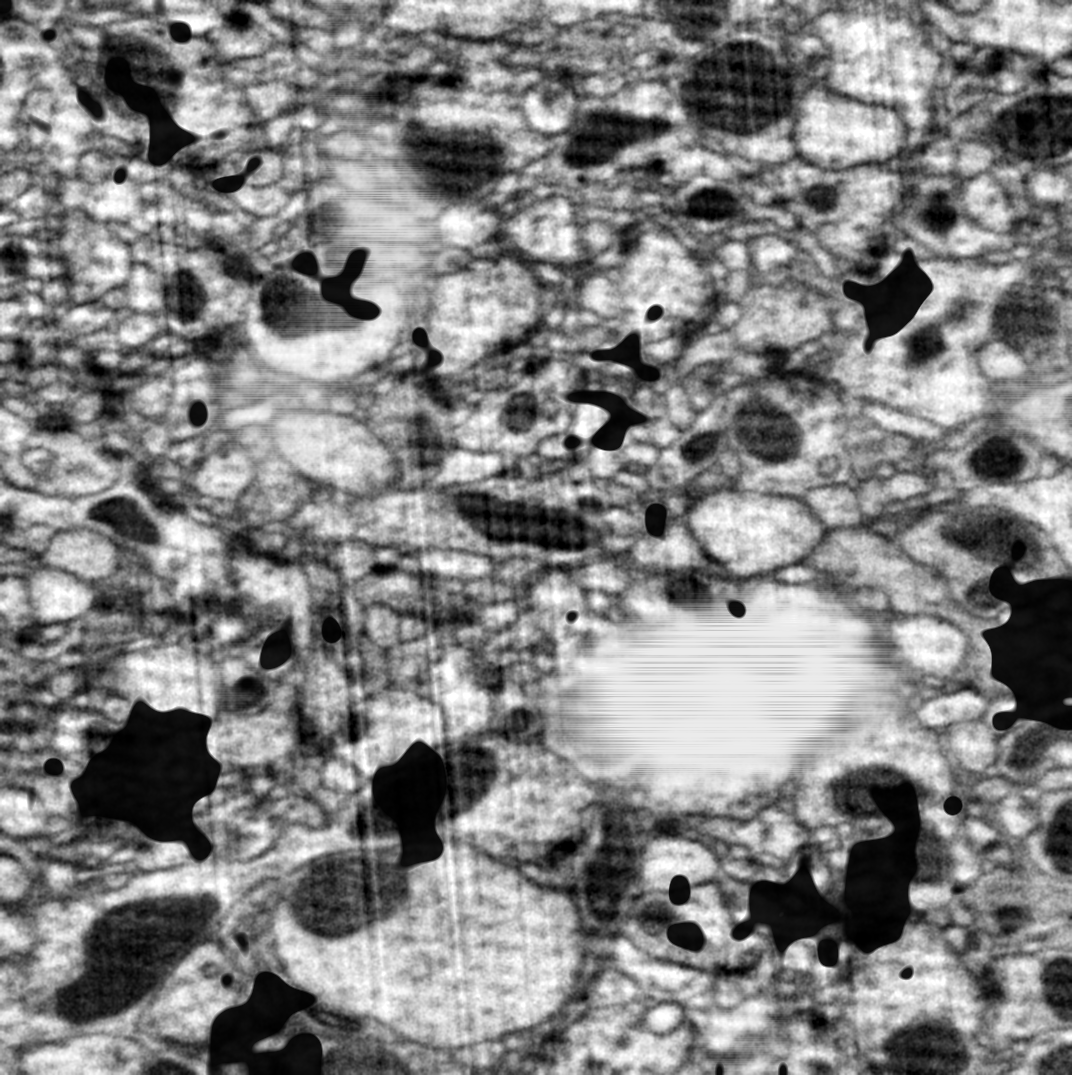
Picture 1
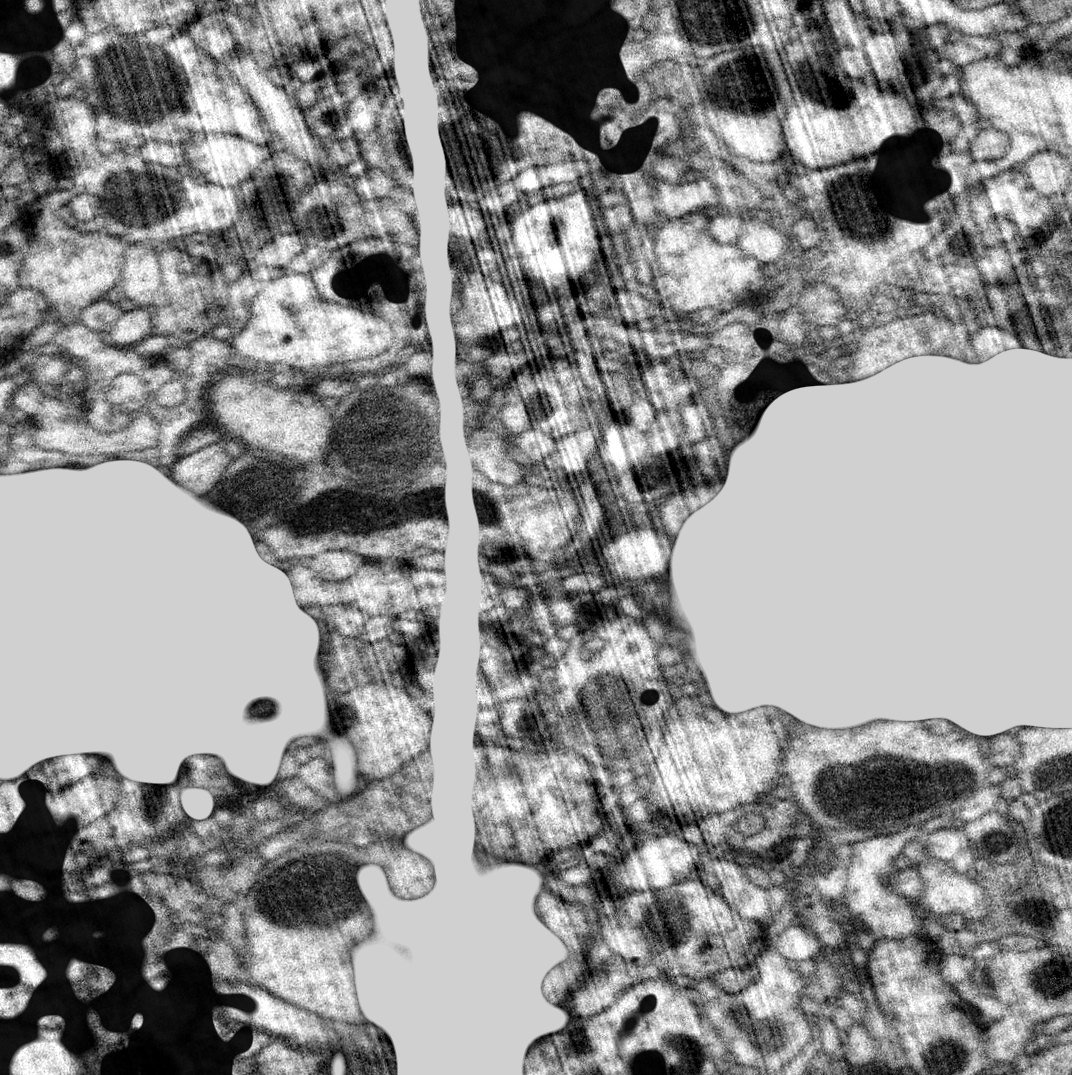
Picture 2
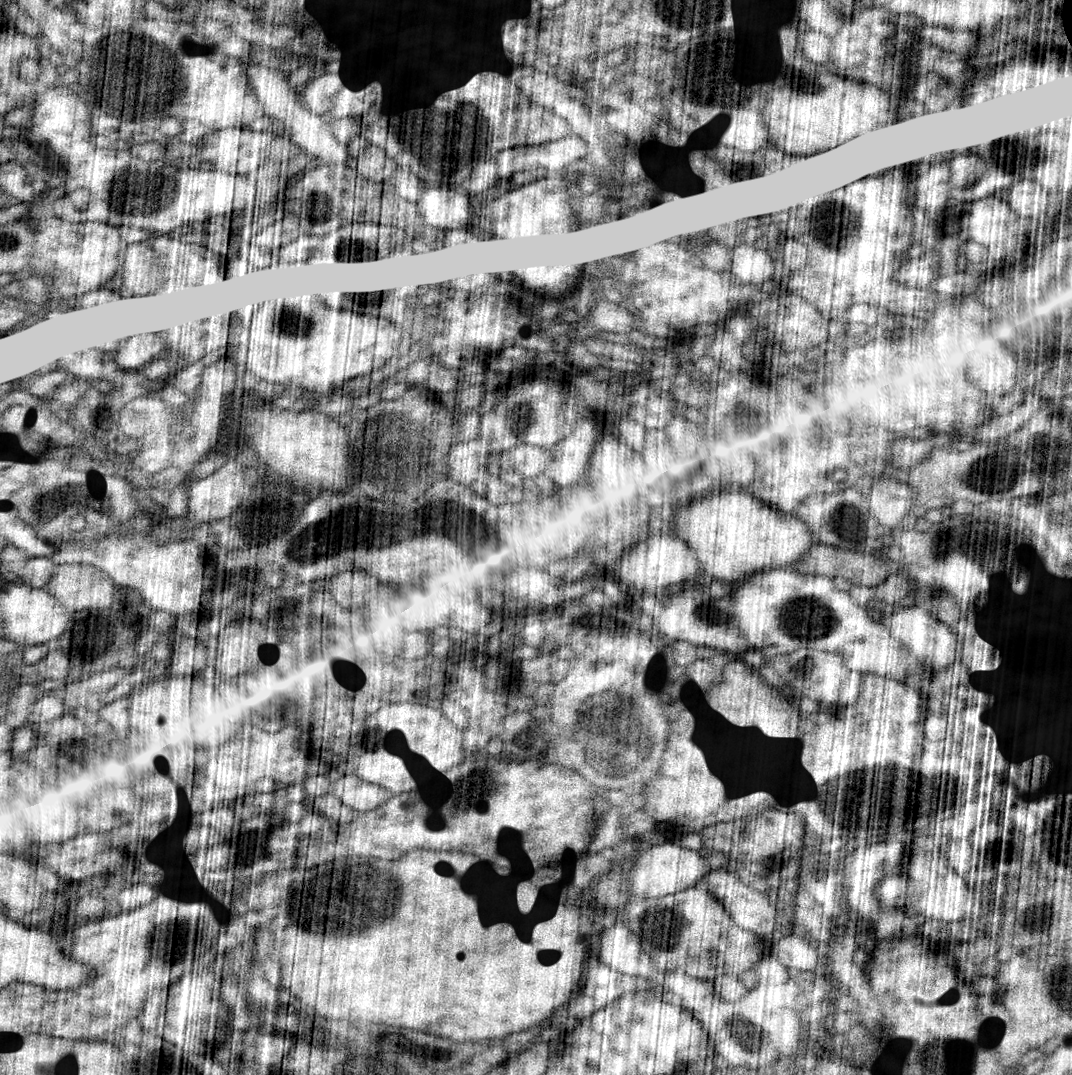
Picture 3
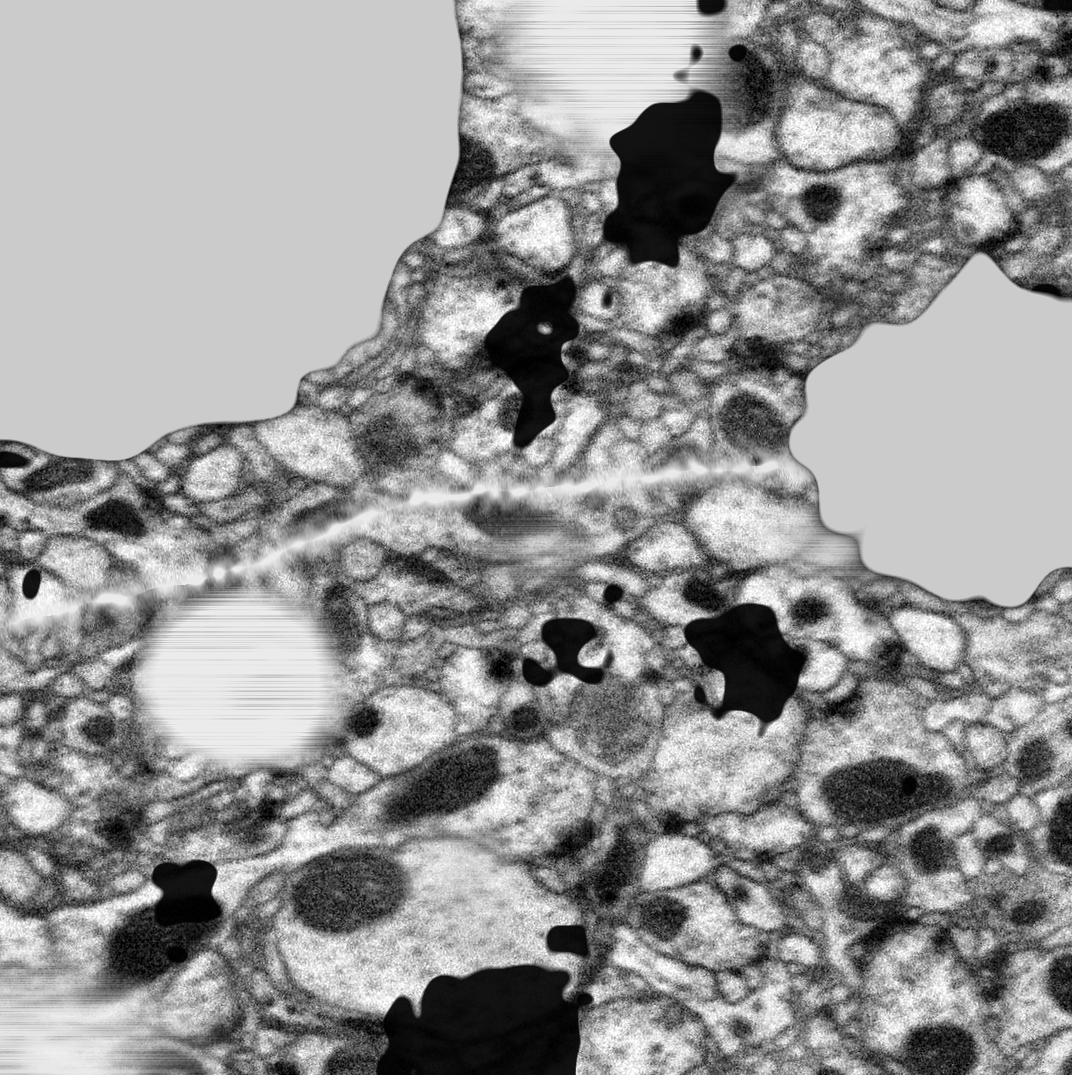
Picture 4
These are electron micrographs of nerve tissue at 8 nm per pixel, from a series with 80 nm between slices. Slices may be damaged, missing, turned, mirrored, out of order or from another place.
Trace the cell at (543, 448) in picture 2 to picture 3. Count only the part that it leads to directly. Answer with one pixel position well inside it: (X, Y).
(529, 460)

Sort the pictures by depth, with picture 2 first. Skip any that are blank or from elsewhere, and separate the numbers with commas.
2, 3, 4, 1

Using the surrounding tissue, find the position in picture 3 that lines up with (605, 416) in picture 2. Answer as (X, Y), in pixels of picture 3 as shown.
(594, 428)

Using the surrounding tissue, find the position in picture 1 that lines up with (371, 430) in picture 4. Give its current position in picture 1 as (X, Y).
(380, 428)

